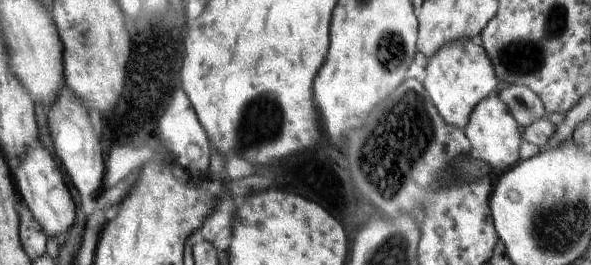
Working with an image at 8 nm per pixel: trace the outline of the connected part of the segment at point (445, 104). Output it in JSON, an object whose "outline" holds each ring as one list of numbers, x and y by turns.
{"outline":[[458,38,456,42,446,42,445,46,430,56,423,70,421,84,442,119,453,131,467,125,472,110,485,97,498,95,498,78,492,62,483,45,473,38]]}

